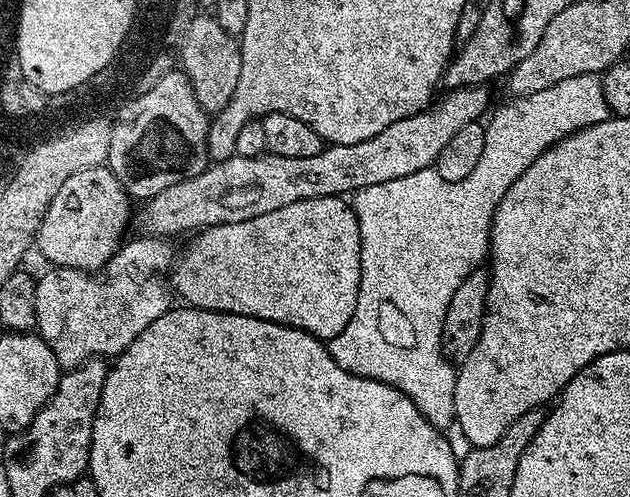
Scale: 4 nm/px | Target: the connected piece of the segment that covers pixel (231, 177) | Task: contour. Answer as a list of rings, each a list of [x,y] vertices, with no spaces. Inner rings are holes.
[[[483,85],[448,89],[440,102],[437,100],[429,104],[427,109],[406,119],[398,119],[398,123],[390,123],[386,131],[370,139],[362,139],[362,143],[328,145],[318,155],[310,155],[306,159],[286,159],[282,155],[267,152],[262,157],[233,155],[224,161],[209,164],[204,172],[190,179],[182,179],[182,183],[174,183],[174,187],[166,187],[166,191],[158,191],[158,195],[147,198],[143,204],[145,206],[141,210],[139,208],[135,214],[135,226],[137,224],[142,228],[139,230],[145,234],[172,239],[175,233],[191,234],[193,231],[207,229],[210,225],[242,223],[258,215],[266,215],[266,211],[278,211],[278,207],[290,207],[290,203],[298,203],[302,199],[354,195],[362,187],[374,187],[374,183],[390,183],[390,179],[402,179],[402,175],[414,175],[414,171],[433,168],[438,155],[442,155],[442,147],[446,147],[450,139],[454,139],[456,132],[462,131],[466,123],[480,121],[483,113],[489,112],[488,91]]]

